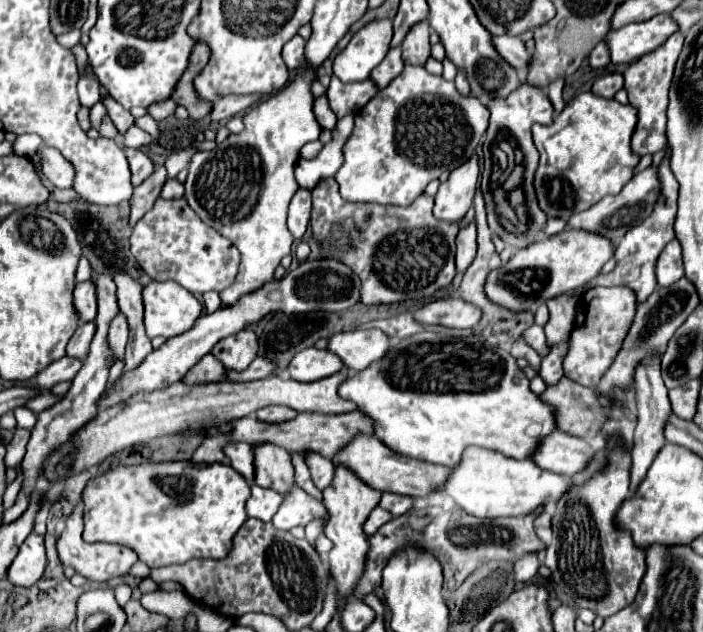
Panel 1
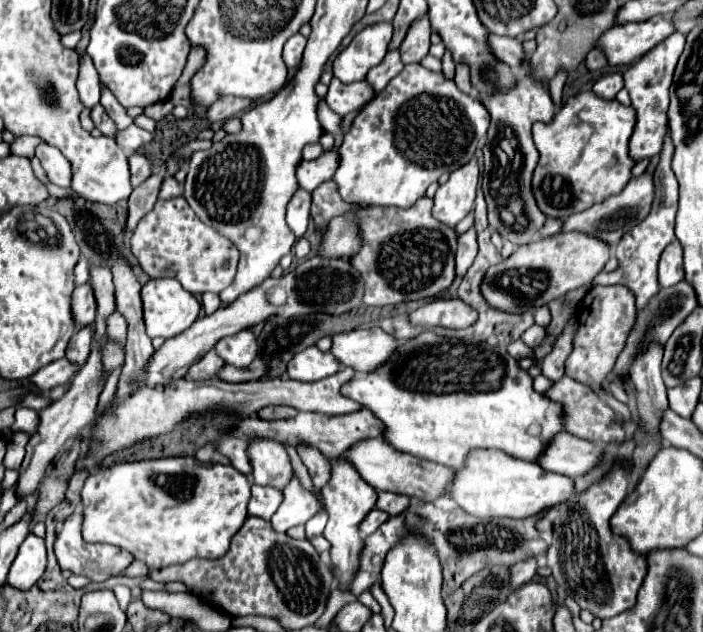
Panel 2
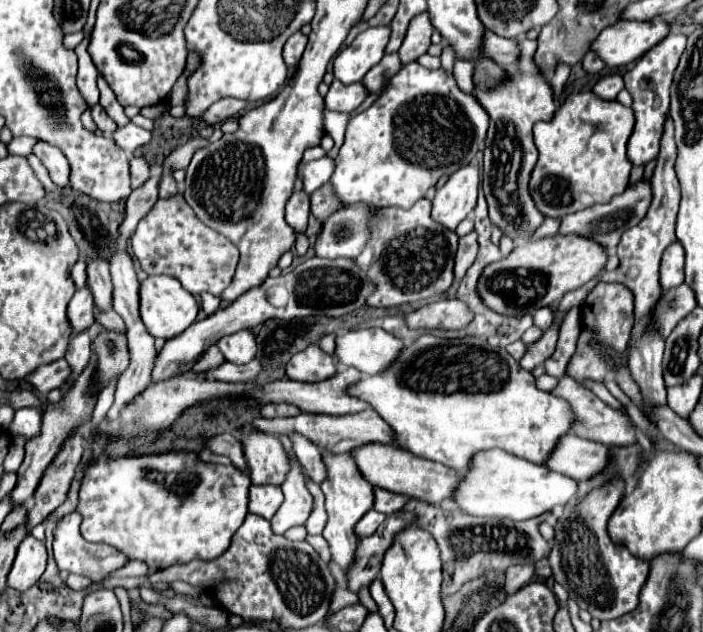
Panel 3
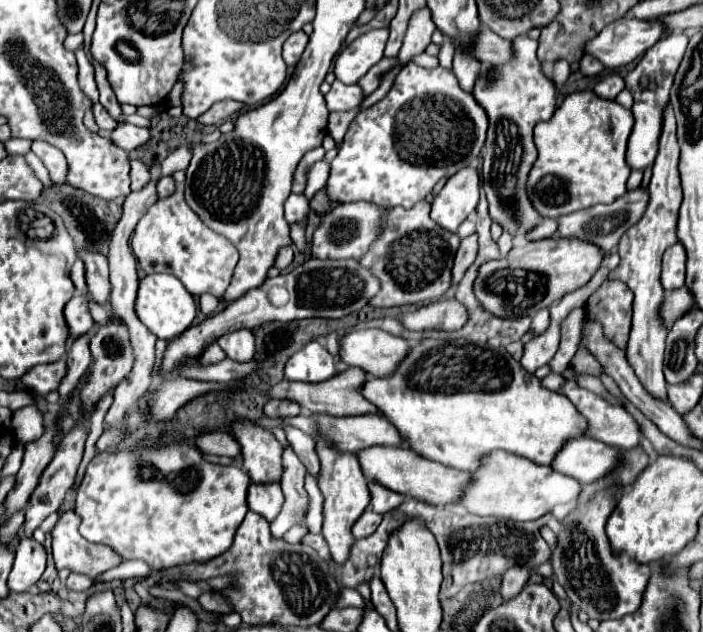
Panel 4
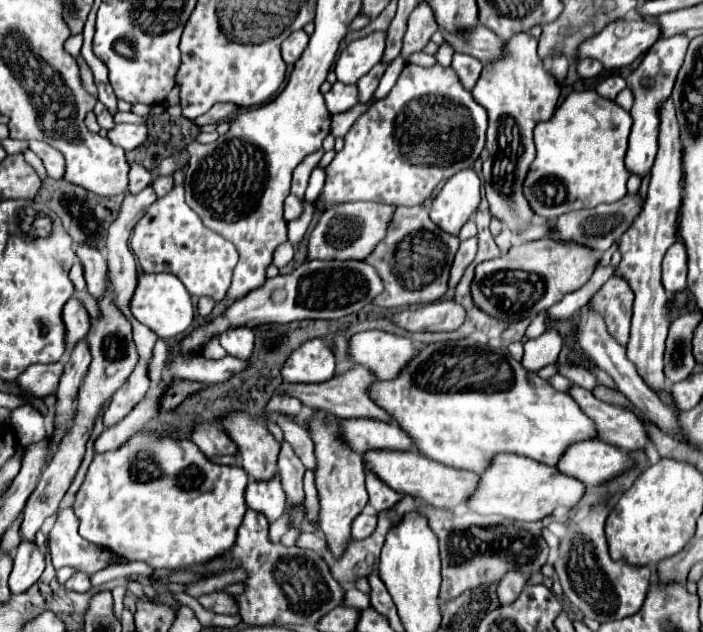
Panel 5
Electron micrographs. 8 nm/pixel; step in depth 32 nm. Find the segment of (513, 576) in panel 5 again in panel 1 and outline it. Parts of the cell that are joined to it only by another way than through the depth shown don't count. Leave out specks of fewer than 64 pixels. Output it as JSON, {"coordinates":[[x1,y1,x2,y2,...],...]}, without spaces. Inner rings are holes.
{"coordinates":[[530,552,526,554,524,558,520,558,516,564,514,564,514,576,516,576,516,582,528,582,536,576,538,572,538,566,540,566,540,560,538,560,538,552]]}

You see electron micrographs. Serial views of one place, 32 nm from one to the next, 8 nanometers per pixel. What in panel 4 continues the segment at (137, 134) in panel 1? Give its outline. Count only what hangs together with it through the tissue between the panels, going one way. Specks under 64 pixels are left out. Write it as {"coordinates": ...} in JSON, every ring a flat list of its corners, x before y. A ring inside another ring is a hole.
{"coordinates":[[120,124,112,134,110,134,112,142,116,146,120,146,126,152,136,150,138,146,146,144,150,140,150,132,146,128,134,126,134,124]]}

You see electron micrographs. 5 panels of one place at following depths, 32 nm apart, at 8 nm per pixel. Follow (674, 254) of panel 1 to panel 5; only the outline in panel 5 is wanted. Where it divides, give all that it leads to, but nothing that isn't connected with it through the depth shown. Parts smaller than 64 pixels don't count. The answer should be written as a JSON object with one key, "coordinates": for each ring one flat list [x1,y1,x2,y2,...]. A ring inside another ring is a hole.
{"coordinates":[[676,242,672,248,668,248,664,262,662,262,662,284,668,294,684,290,686,288,686,268,684,268,686,252,684,244]]}

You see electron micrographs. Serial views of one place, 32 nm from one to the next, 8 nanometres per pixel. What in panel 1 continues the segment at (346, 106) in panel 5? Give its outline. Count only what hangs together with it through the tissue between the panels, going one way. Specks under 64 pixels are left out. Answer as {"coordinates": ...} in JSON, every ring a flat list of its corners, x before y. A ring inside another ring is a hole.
{"coordinates":[[332,76,332,82,328,86,330,108,338,118,344,118,346,114,356,114,376,94,378,94,378,86,372,80,344,84,340,82,338,76]]}

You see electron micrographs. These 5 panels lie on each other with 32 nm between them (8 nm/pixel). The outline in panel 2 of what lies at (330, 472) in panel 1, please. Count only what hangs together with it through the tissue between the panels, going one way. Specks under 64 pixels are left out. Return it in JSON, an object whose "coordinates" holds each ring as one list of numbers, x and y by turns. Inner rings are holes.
{"coordinates":[[298,448,298,454,300,454,302,462,306,464,310,476,312,476,314,486,322,488,324,484,328,484,330,472,332,472,332,466,330,466,328,458,320,456,320,452,312,452,312,448]]}

